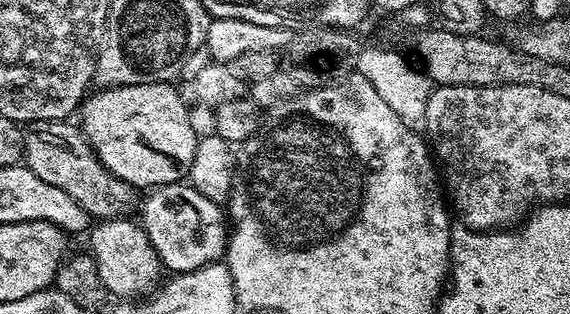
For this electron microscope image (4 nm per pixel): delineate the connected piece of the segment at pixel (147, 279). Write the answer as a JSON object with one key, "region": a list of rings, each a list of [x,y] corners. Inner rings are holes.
{"region":[[[119,216],[97,220],[87,234],[87,237],[89,236],[87,248],[91,252],[94,263],[98,267],[98,275],[109,294],[144,295],[157,284],[156,276],[162,273],[160,258],[156,256],[143,228],[135,220],[132,220],[133,222],[124,220],[128,219]]]}

